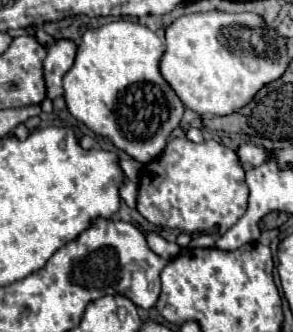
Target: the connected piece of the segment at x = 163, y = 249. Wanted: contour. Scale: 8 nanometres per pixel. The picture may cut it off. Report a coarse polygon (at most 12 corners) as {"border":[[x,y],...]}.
{"border":[[147,231],[151,251],[163,259],[179,253],[177,243],[169,243],[155,231]]}

